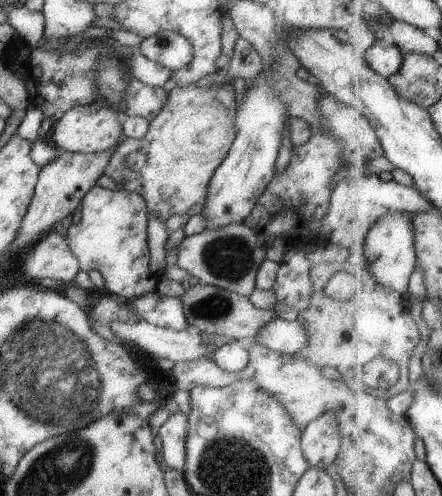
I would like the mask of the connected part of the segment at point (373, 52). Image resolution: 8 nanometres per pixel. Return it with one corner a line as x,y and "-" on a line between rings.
378,39
376,44
367,50
370,66
389,79
401,70
405,54
396,43
387,39

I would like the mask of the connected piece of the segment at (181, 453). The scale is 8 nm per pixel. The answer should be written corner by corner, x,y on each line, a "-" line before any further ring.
178,411
168,417
158,428
158,446
162,458
170,468
184,471
186,464
186,438
188,438
189,416

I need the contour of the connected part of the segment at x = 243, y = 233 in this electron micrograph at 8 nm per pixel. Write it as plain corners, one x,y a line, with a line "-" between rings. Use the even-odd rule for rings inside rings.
244,222
222,228
205,228
194,236
185,236
176,250
177,262
182,270
186,270
186,278
196,276
200,283
247,297
254,292
258,269
267,259
264,242
260,242
256,231

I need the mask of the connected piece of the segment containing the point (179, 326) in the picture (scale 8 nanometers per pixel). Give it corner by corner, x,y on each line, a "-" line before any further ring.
156,290
134,299
131,304
140,318
154,326
177,331
191,329
180,297
167,296

